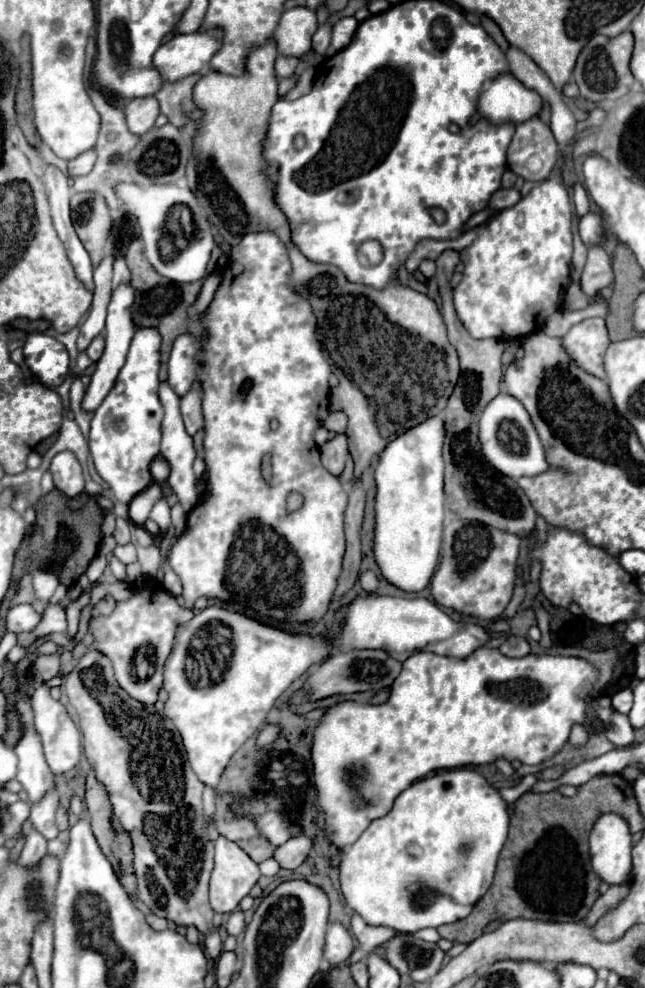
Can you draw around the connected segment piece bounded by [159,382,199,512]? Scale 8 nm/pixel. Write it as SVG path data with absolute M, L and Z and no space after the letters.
M161 382L159 384L159 398L163 402L163 408L165 408L165 416L163 416L163 440L161 440L161 454L163 458L167 460L171 472L169 472L169 486L171 490L177 494L179 498L179 504L189 512L193 508L193 504L197 504L199 500L199 494L197 494L197 478L193 474L193 460L195 460L195 448L193 448L193 440L191 436L185 432L185 426L183 426L183 420L181 420L181 412L179 412L179 402L181 398L175 394L175 390L167 384L167 382Z

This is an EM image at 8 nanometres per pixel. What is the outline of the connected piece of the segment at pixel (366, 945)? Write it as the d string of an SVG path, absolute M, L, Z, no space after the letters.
M351 912L351 928L353 934L359 940L359 950L355 950L351 954L351 962L363 960L371 950L375 950L379 944L387 942L389 938L393 938L397 932L393 932L391 928L383 928L383 926L369 926L367 922L363 922L361 916L357 916L355 912Z

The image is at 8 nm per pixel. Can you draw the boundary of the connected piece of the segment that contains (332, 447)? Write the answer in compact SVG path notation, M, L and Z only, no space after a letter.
M337 434L333 440L329 440L327 444L323 444L321 448L321 462L323 466L333 474L339 476L345 468L345 460L347 460L347 436L345 434Z

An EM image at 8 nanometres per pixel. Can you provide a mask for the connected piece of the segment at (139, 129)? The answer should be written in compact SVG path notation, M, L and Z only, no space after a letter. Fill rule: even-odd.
M153 96L141 98L141 100L129 100L125 104L125 118L129 132L135 136L143 136L155 126L155 120L159 116L159 104Z

